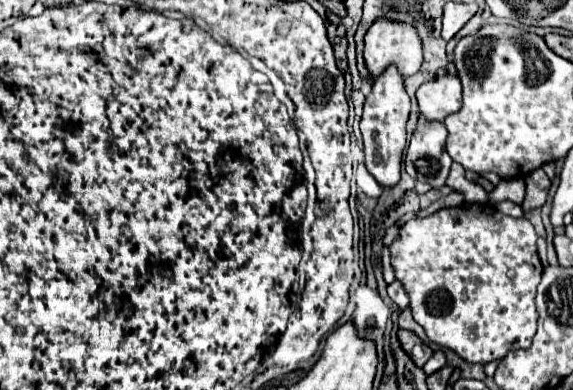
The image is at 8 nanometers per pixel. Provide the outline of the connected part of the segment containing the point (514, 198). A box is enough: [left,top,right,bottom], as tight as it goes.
[488,178,526,206]

